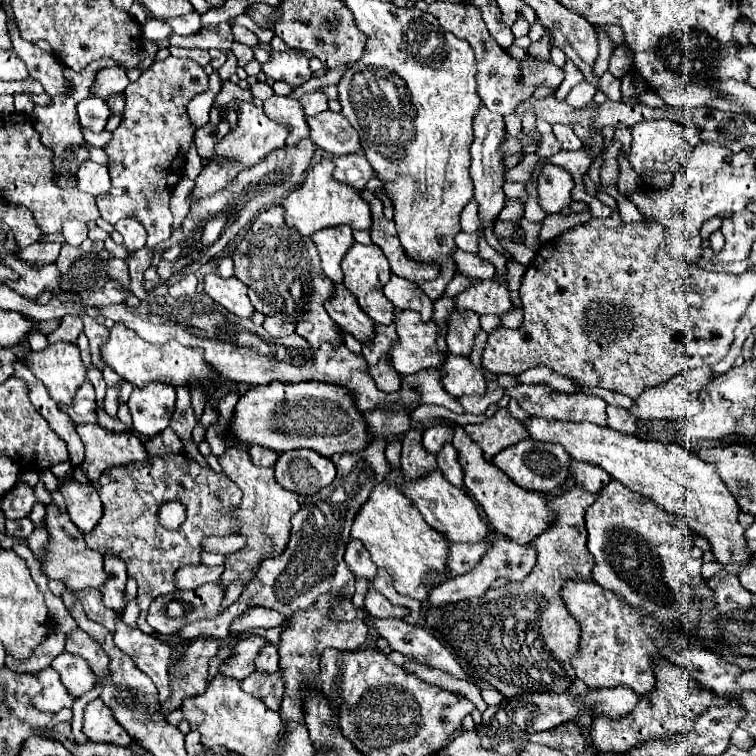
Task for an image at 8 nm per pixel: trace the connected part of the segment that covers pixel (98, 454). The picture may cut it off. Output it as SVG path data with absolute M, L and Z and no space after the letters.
M82 425L78 435L86 445L86 457L82 467L90 481L96 481L106 469L116 465L128 465L134 461L148 459L148 451L136 433L112 433L100 425Z

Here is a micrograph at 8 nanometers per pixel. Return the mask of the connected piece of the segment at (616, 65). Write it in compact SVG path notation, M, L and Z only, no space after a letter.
M626 43L618 45L612 53L612 59L610 59L610 73L614 77L622 77L624 73L628 73L632 69L632 51Z

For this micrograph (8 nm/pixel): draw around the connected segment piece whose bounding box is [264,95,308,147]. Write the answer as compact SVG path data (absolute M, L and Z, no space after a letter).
M274 95L272 99L264 103L264 111L270 119L280 119L280 123L288 123L290 135L286 139L286 145L292 147L292 143L298 143L300 139L308 137L308 125L304 123L304 111L296 99Z

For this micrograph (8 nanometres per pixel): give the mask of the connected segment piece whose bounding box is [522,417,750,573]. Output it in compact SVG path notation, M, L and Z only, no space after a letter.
M524 419L522 421L530 439L560 443L572 459L592 463L604 469L612 479L624 483L630 491L636 491L652 499L658 507L674 515L686 518L686 523L712 545L714 559L724 565L728 573L740 573L742 565L750 559L746 553L744 527L738 523L740 507L716 467L704 463L694 453L686 451L678 443L644 441L634 435L622 435L614 429L592 425L592 423L570 423L570 421L548 421L548 419Z

